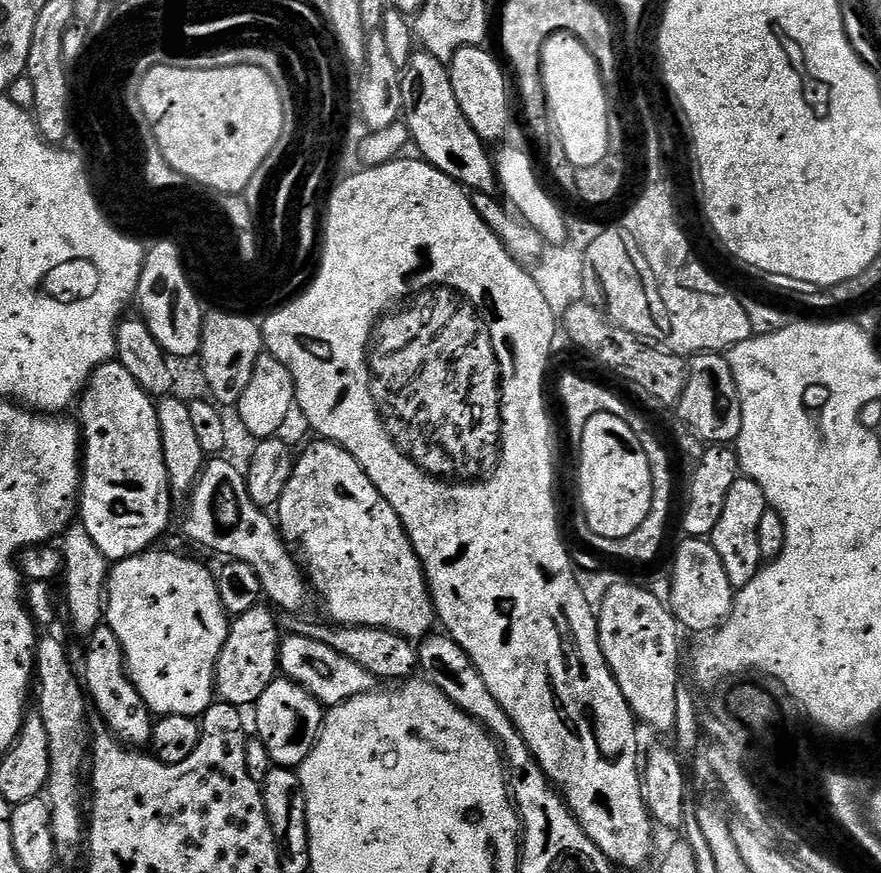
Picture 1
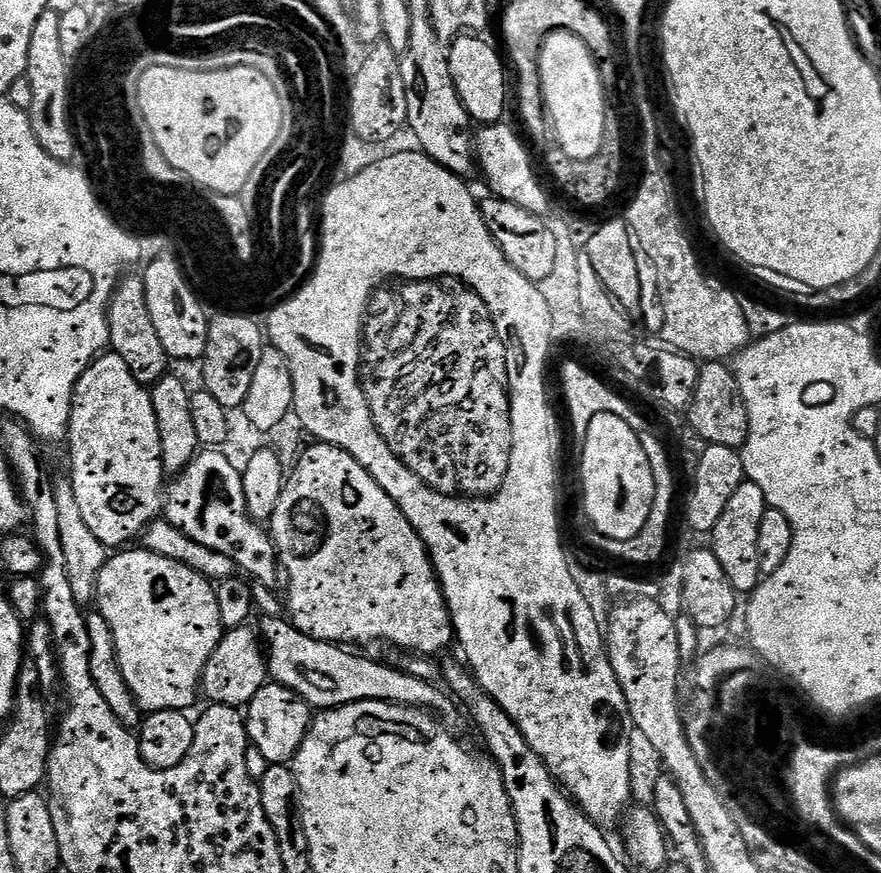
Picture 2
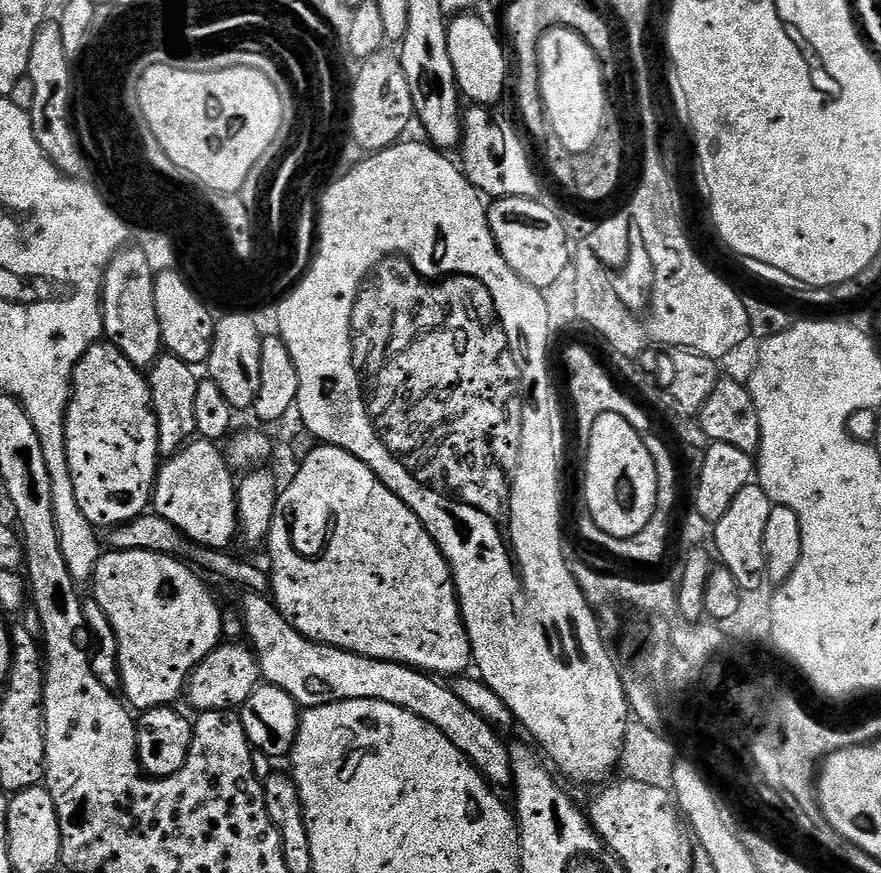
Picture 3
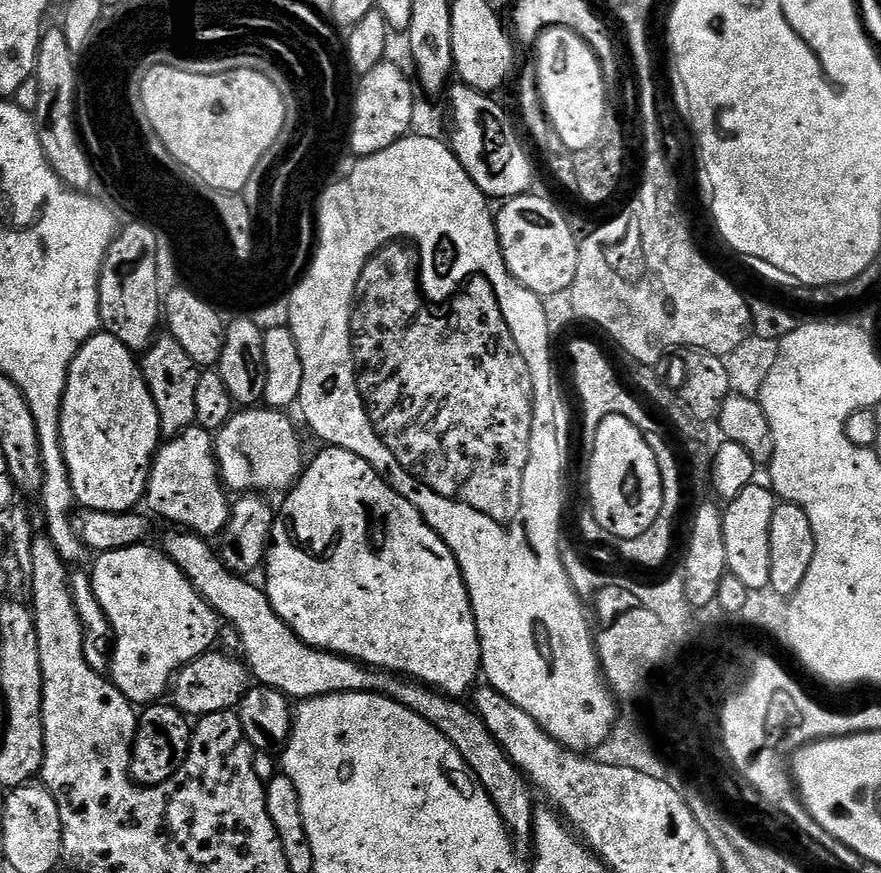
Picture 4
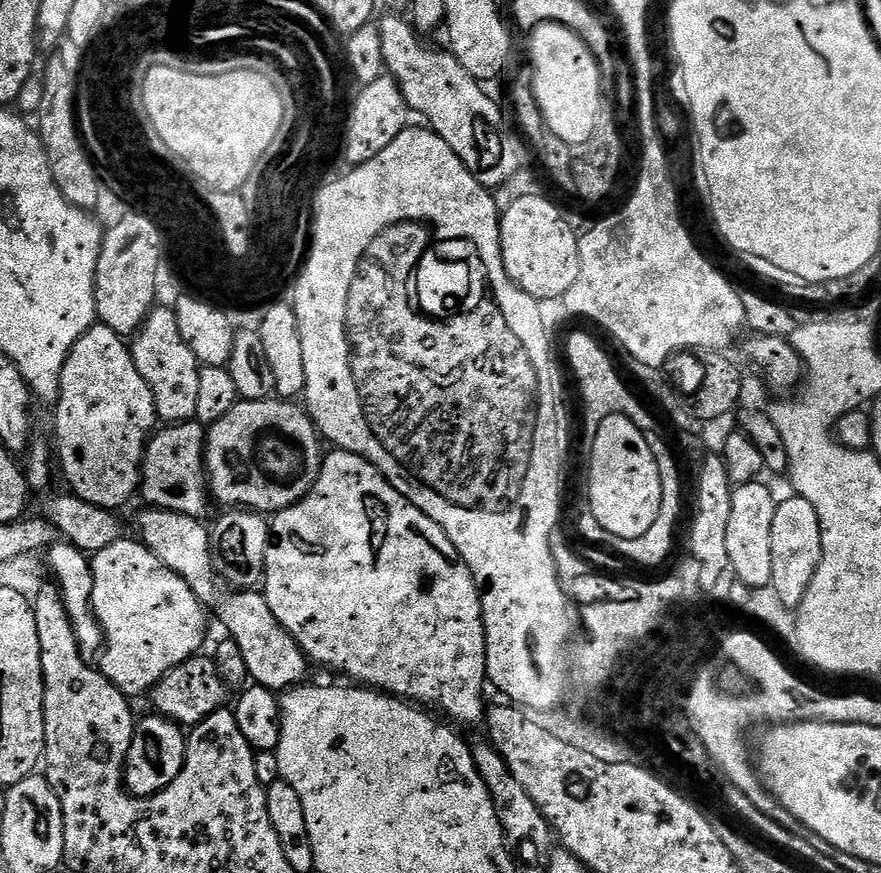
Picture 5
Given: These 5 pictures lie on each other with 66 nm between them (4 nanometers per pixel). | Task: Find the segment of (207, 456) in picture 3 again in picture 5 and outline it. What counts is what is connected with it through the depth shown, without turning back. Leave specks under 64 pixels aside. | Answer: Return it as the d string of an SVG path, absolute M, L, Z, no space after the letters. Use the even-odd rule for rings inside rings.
M196 421L167 425L149 439L141 464L140 487L140 496L149 507L174 510L196 519L206 516L210 501L204 459L206 439L205 425Z

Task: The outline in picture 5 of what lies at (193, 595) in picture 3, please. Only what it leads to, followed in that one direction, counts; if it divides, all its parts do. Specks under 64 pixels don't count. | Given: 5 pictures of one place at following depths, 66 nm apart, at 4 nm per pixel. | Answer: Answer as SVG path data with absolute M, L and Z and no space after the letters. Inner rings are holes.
M125 538L114 542L114 546L106 546L106 550L95 553L91 557L94 574L94 594L92 609L98 618L100 628L104 631L104 647L98 657L99 671L111 682L119 692L129 698L151 693L153 686L167 672L174 670L191 656L197 655L204 644L204 612L205 605L200 599L150 550L136 538Z

